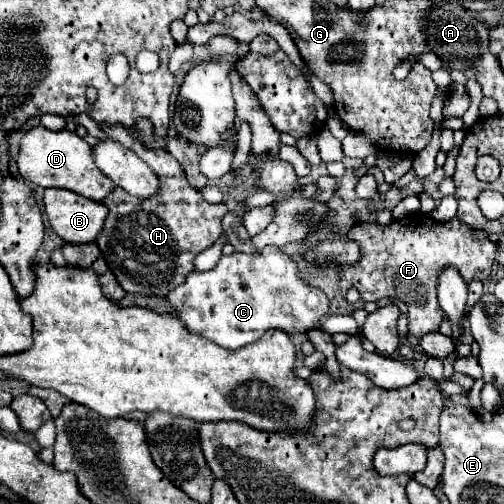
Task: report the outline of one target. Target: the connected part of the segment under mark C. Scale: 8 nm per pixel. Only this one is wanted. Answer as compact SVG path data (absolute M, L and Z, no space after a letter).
M266 246L256 256L240 252L222 256L214 268L188 274L184 284L168 294L168 300L190 332L202 334L230 350L256 342L270 328L304 334L320 326L322 316L328 312L326 294L302 282L296 262L276 246Z

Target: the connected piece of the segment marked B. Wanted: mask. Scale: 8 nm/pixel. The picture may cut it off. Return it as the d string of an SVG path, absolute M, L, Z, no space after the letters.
M62 188L44 190L44 208L52 230L70 244L96 242L108 216L108 208L102 202Z

